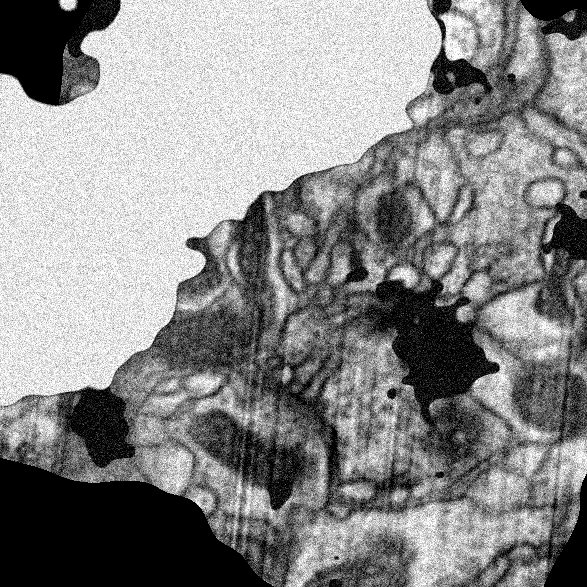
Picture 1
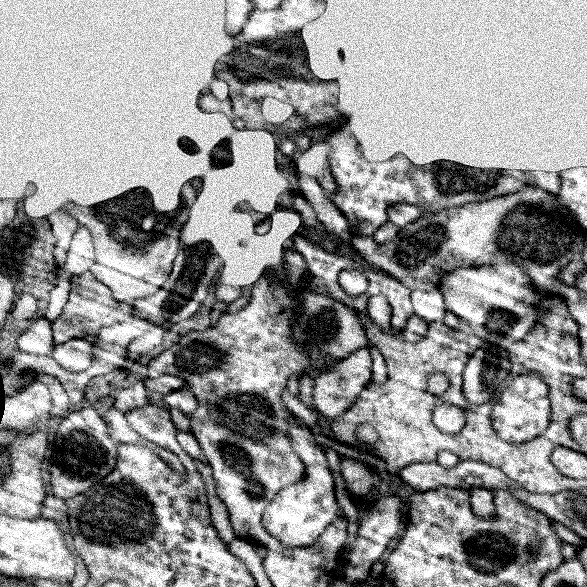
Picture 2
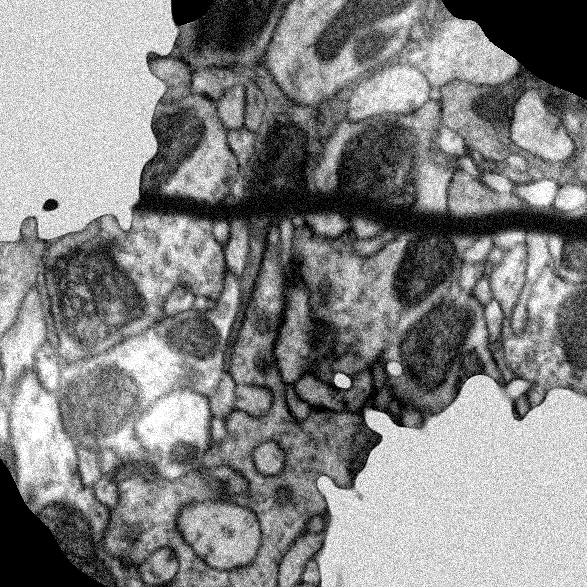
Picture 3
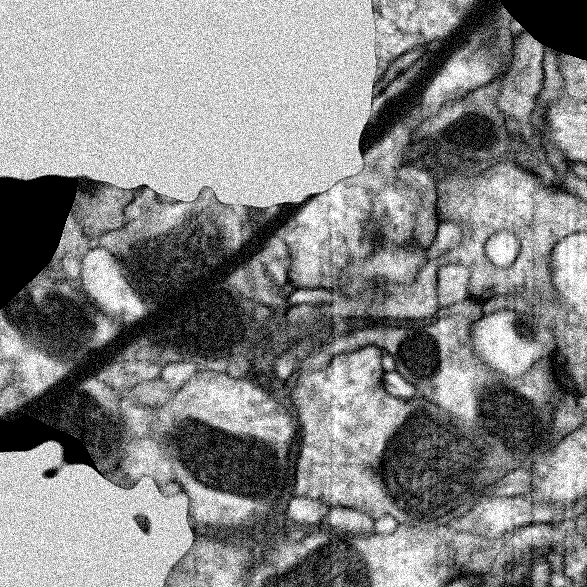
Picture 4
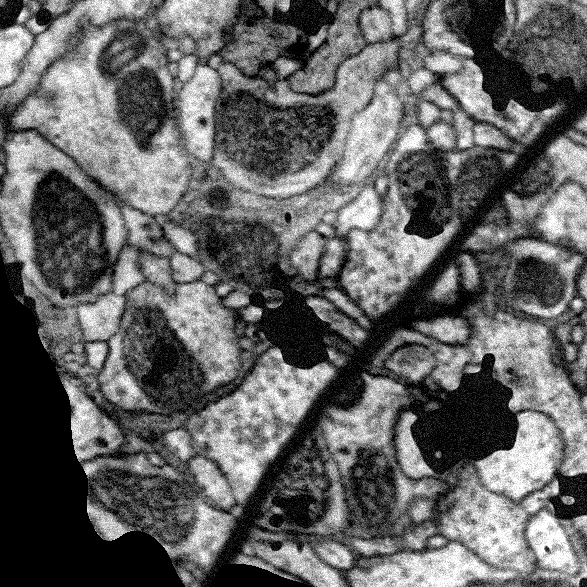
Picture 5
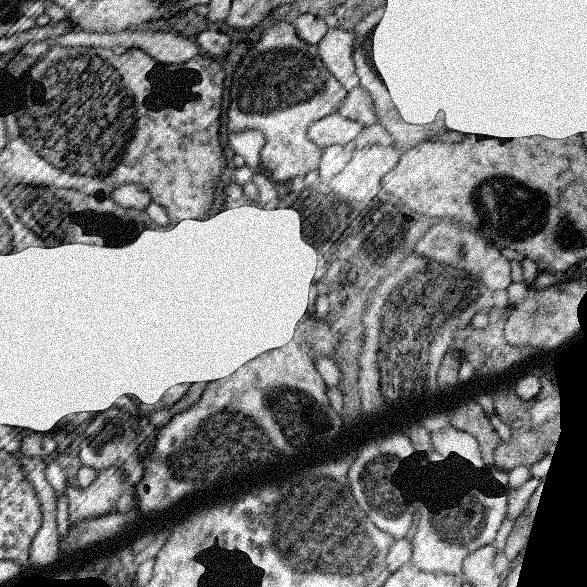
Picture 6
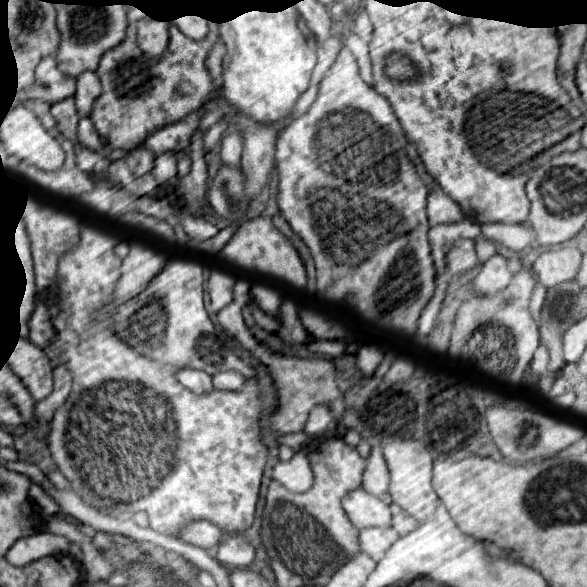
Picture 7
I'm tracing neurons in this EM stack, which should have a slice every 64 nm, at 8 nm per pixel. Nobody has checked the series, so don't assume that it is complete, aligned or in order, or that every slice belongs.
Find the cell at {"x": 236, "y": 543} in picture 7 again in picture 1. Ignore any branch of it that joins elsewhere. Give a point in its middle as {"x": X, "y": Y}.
{"x": 360, "y": 489}

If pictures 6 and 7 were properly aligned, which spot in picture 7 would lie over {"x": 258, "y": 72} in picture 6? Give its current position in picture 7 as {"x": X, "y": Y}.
{"x": 281, "y": 542}

